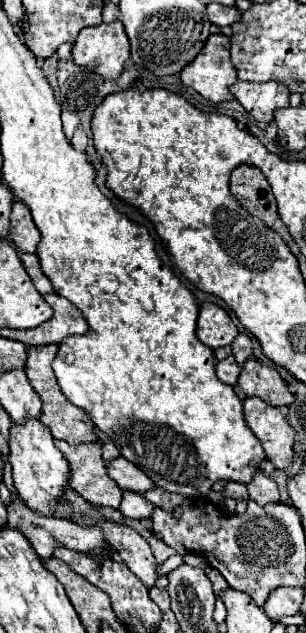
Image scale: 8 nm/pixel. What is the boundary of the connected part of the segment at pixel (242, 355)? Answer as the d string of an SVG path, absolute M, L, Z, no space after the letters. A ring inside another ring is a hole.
M238 334L236 340L232 342L232 356L236 358L238 364L244 364L244 360L248 360L252 354L252 342L246 334Z

